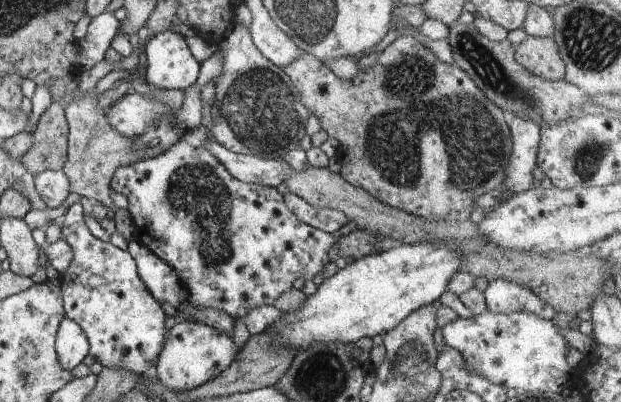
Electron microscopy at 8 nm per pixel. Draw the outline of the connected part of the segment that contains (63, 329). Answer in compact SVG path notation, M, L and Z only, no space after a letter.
M67 317L59 324L54 348L61 367L69 371L83 363L83 359L89 354L87 336L76 321Z

